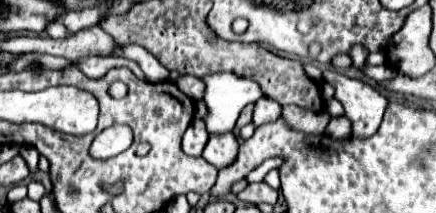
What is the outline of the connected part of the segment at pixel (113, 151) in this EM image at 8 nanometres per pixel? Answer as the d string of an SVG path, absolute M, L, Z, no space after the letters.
M111 126L95 136L91 144L91 156L107 160L125 152L131 144L133 144L133 132L129 126Z

